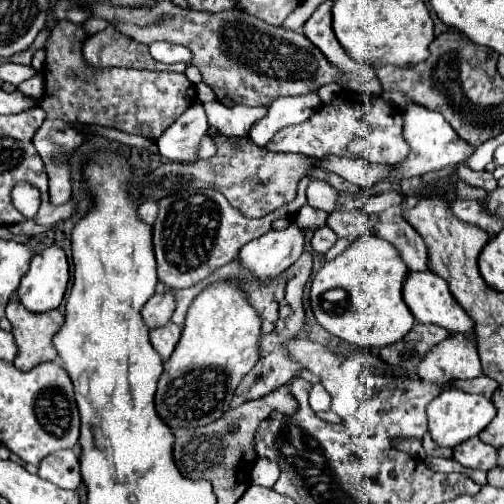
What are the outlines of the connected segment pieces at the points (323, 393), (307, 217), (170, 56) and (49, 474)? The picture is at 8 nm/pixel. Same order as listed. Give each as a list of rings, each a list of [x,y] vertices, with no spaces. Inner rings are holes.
[[[313,384],[311,388],[311,394],[309,394],[309,404],[315,412],[323,412],[323,410],[329,410],[331,408],[331,396],[329,392],[323,388],[323,384]]]
[[[309,204],[303,206],[303,208],[297,212],[297,216],[295,216],[295,224],[297,224],[299,228],[303,228],[305,232],[313,232],[313,230],[321,228],[325,222],[327,222],[327,212],[317,210],[317,208],[311,208]]]
[[[153,42],[149,46],[149,50],[151,50],[151,56],[159,62],[165,62],[165,64],[177,64],[177,62],[191,64],[191,56],[187,56],[187,54],[183,56],[179,46],[173,46],[173,44],[167,44],[167,42]]]
[[[61,450],[45,456],[39,464],[39,476],[43,480],[57,484],[59,488],[77,490],[81,482],[81,472],[79,472],[79,462],[75,462],[75,452]]]

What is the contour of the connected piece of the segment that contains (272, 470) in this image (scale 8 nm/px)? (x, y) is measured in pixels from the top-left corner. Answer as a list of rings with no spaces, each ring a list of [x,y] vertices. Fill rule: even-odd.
[[[267,458],[255,462],[253,470],[251,470],[251,480],[253,484],[259,484],[259,486],[267,486],[267,488],[273,488],[275,482],[279,478],[279,466]]]

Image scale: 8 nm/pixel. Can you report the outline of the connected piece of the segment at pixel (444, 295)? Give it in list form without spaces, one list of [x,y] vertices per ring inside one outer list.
[[[431,270],[409,272],[405,282],[403,282],[403,298],[405,298],[405,304],[409,306],[409,310],[413,312],[415,322],[437,324],[437,326],[443,326],[449,332],[461,332],[461,334],[473,330],[471,318],[465,314],[465,310],[451,296],[451,292],[447,288],[447,282],[443,278],[439,278],[437,274],[433,274]]]

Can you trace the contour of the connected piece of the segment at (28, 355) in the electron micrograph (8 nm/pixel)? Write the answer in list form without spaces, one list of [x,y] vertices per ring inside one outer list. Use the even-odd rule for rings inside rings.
[[[19,300],[9,302],[5,316],[11,322],[17,344],[17,356],[13,364],[19,370],[31,370],[39,362],[55,360],[57,350],[53,346],[53,336],[63,324],[63,314],[59,310],[31,312]]]

